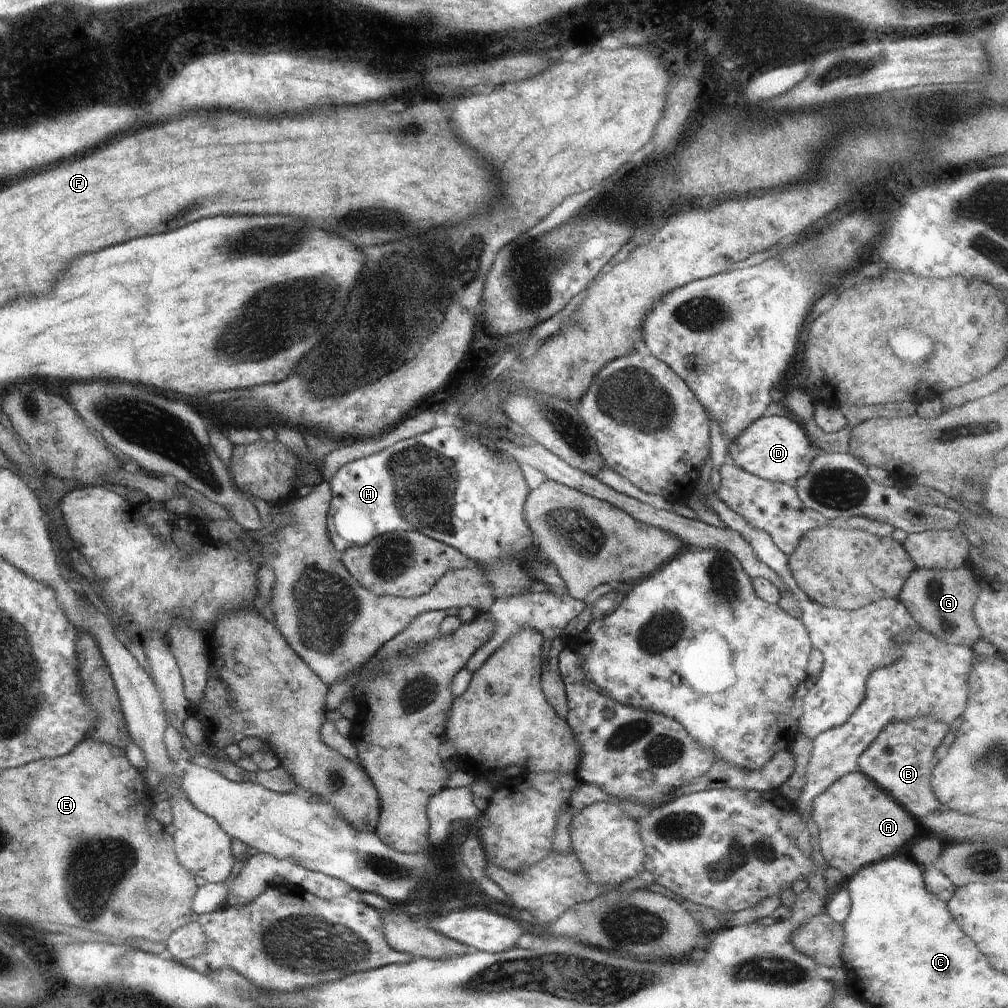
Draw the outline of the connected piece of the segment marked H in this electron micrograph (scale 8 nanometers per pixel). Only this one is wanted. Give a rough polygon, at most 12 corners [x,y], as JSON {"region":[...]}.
{"region":[[455,424],[329,481],[339,554],[421,532],[470,561],[513,559],[549,592],[528,483]]}

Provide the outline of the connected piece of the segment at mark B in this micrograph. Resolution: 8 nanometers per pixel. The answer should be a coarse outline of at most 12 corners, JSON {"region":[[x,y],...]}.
{"region":[[890,721],[858,770],[916,820],[943,811],[930,781],[950,725]]}

